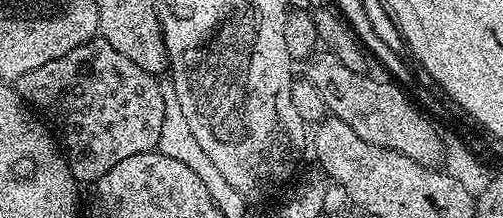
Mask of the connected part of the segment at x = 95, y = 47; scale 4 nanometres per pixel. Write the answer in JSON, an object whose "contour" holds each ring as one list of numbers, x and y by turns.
{"contour":[[96,35,80,47,68,51,68,55,60,55,60,59,44,63,44,67,35,67,20,75,16,88,23,101,31,110,41,114,56,134,74,180,93,183,100,179,100,175,112,171,112,167,116,167,116,163,121,163,123,159,157,150,160,127,164,127,164,99,167,96,158,80,155,74,144,71,144,67,136,67,128,55,120,55,112,43]]}

